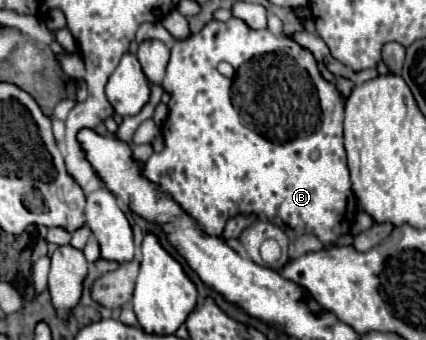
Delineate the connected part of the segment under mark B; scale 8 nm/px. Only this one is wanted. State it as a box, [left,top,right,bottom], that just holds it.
[145,17,357,243]

